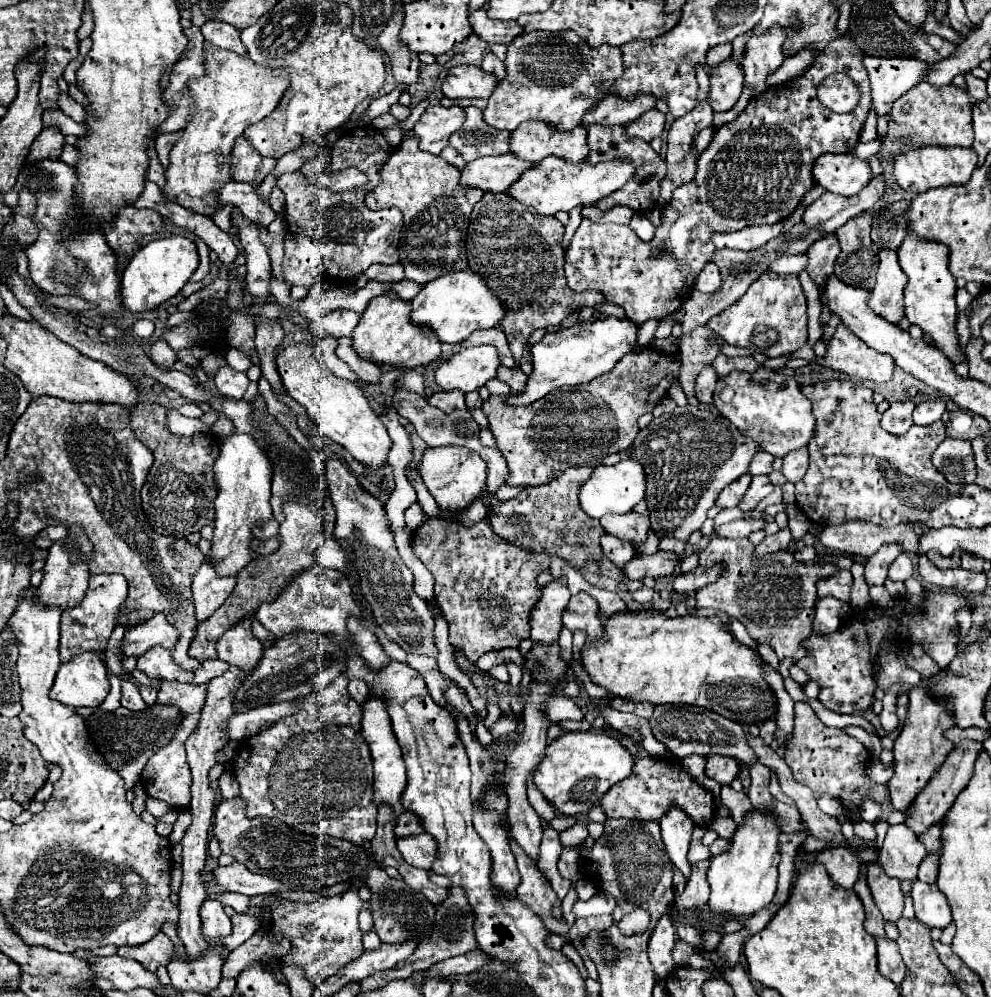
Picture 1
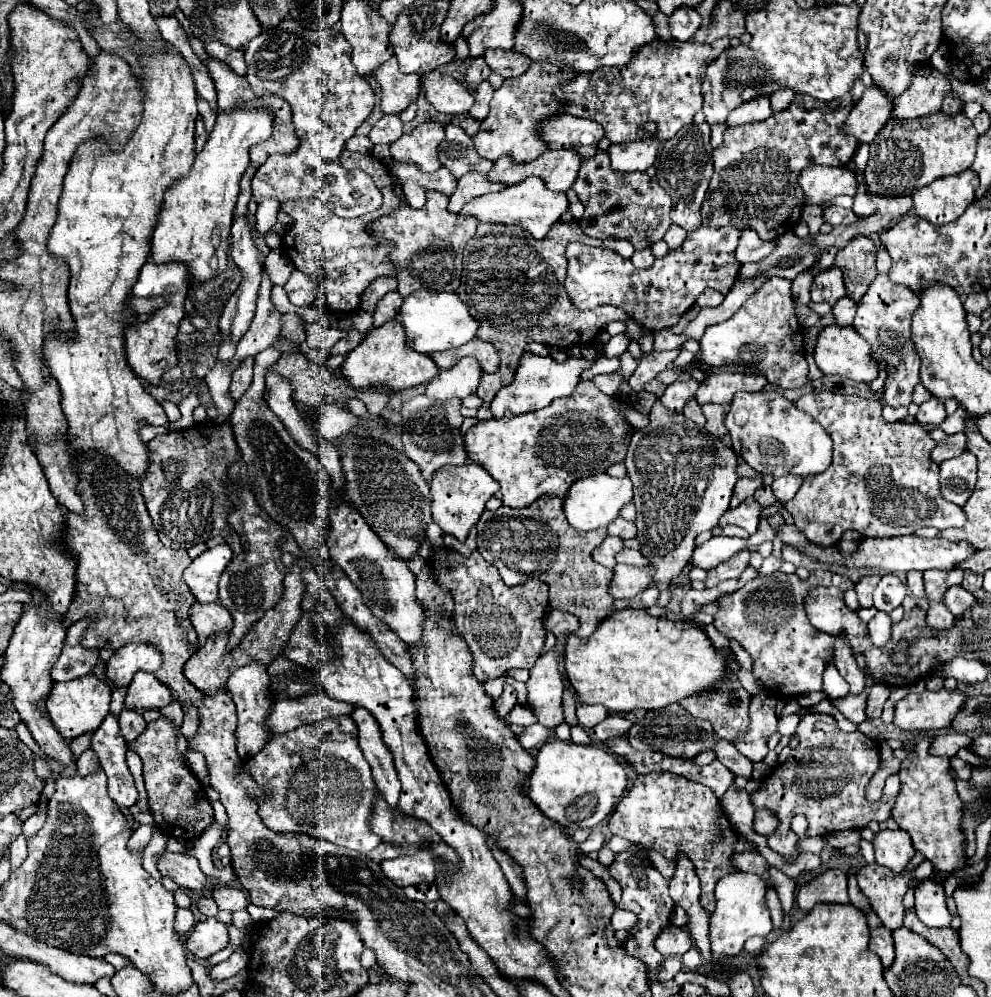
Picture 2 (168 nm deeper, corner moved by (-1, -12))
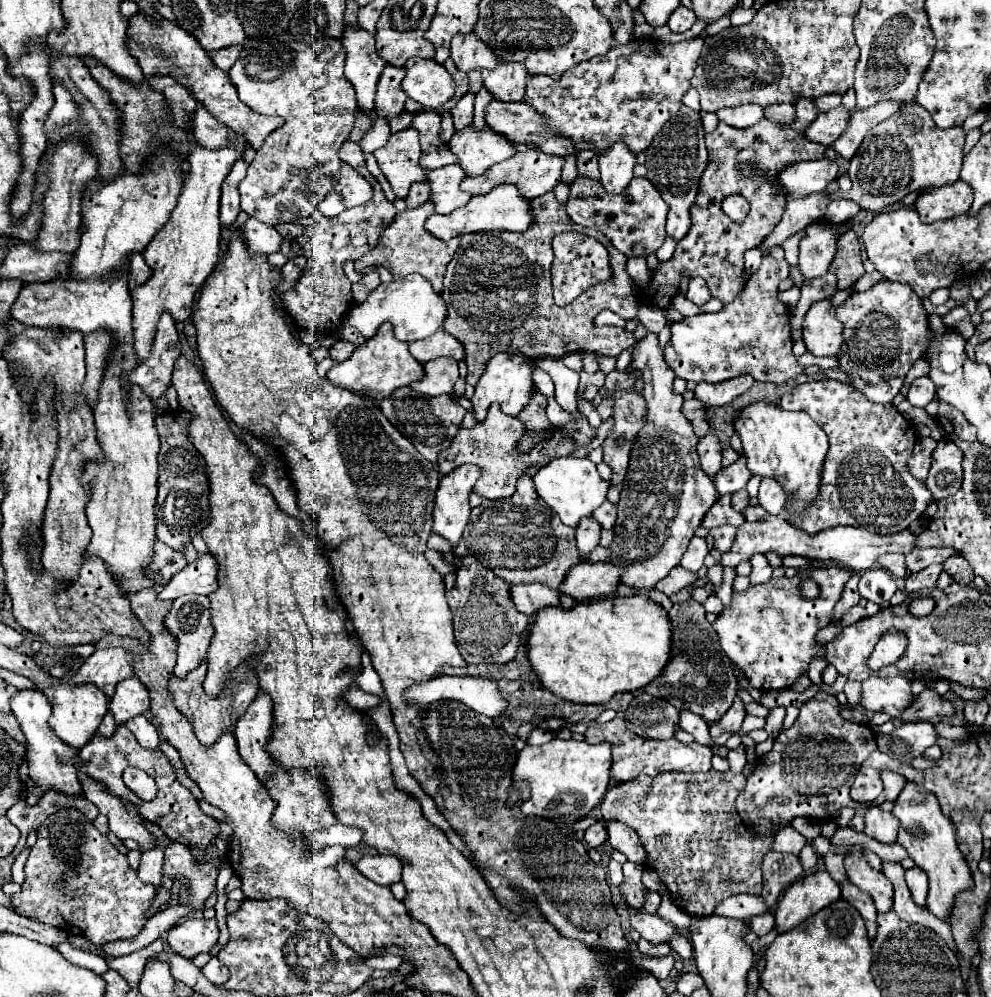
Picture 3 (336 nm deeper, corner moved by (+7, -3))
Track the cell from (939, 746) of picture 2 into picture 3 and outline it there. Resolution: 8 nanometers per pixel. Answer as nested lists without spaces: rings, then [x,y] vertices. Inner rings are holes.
[[[928,721],[904,723],[896,727],[892,733],[876,733],[878,749],[900,763],[910,763],[912,757],[920,757],[924,749],[936,743],[934,725]]]

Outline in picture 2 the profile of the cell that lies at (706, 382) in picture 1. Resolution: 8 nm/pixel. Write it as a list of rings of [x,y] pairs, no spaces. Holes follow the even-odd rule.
[[[704,404],[702,412],[706,416],[706,430],[714,436],[724,436],[726,434],[726,426],[724,426],[726,408],[718,404]]]

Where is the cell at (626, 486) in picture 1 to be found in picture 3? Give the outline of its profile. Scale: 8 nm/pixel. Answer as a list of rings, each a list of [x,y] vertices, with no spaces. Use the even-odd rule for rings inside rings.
[[[560,457],[550,461],[532,477],[532,481],[538,497],[544,499],[544,503],[554,513],[558,513],[564,525],[570,525],[570,527],[578,525],[582,517],[590,517],[592,511],[598,505],[602,505],[602,501],[606,501],[606,491],[610,487],[610,481],[604,481],[598,475],[596,463],[592,463],[590,459],[574,459],[574,457]]]

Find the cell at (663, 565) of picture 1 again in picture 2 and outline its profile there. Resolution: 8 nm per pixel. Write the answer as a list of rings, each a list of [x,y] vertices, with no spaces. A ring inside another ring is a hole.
[[[616,564],[614,582],[610,584],[610,594],[614,594],[614,598],[620,600],[630,600],[652,584],[652,574],[654,574],[652,566],[636,568],[626,564]]]

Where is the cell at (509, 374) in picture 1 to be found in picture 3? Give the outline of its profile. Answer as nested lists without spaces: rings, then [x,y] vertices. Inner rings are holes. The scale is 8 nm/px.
[[[546,193],[536,201],[544,201],[542,225],[530,225],[520,235],[512,233],[470,233],[460,239],[448,271],[444,275],[442,299],[446,303],[446,319],[442,329],[456,337],[466,349],[468,375],[466,381],[474,385],[486,369],[486,361],[502,353],[520,353],[530,363],[552,357],[560,359],[568,353],[594,351],[606,357],[618,357],[624,349],[636,343],[634,333],[614,327],[596,327],[594,317],[602,309],[610,309],[624,319],[638,315],[640,299],[638,287],[626,273],[628,257],[622,257],[618,249],[606,243],[610,255],[612,277],[582,293],[574,303],[556,307],[550,289],[550,263],[552,263],[552,237],[558,231],[572,227],[566,215],[566,207],[556,201],[554,193]]]

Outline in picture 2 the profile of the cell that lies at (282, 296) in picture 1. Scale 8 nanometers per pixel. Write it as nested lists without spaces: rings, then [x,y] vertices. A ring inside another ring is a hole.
[[[270,250],[268,256],[266,256],[264,266],[266,266],[268,278],[270,278],[274,284],[278,284],[278,286],[286,284],[288,276],[290,276],[292,270],[294,270],[294,264],[292,264],[280,250]]]

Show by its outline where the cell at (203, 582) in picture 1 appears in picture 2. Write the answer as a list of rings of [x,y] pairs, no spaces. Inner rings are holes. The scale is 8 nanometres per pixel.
[[[220,602],[194,604],[190,610],[190,618],[196,628],[200,644],[204,644],[214,632],[222,632],[222,630],[232,628],[232,616]]]

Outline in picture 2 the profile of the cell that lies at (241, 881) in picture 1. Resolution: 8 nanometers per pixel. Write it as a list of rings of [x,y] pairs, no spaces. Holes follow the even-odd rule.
[[[164,852],[158,860],[158,870],[174,878],[174,882],[186,890],[214,890],[218,886],[214,878],[202,874],[196,858],[192,856]]]

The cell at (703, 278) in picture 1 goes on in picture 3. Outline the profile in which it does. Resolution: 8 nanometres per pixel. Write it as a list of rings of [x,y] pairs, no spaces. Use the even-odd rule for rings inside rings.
[[[694,277],[694,281],[688,283],[686,299],[692,301],[694,305],[704,305],[710,301],[710,291],[706,287],[706,281],[702,277]]]

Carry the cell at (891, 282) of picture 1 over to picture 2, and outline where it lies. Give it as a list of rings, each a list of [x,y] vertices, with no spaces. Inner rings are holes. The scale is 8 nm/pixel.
[[[886,274],[876,276],[876,280],[870,284],[862,300],[858,302],[856,318],[854,318],[854,330],[872,346],[872,352],[878,360],[888,362],[888,380],[884,384],[884,404],[890,404],[892,408],[908,406],[912,402],[912,390],[920,382],[918,370],[920,362],[914,354],[914,346],[910,342],[910,318],[912,310],[918,306],[920,298],[906,286],[890,282]]]

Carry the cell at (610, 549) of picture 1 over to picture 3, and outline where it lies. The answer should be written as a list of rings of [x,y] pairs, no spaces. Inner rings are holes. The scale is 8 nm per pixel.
[[[586,517],[576,525],[576,543],[578,543],[578,549],[580,549],[582,557],[586,557],[594,547],[598,547],[600,529],[602,527],[592,517]]]

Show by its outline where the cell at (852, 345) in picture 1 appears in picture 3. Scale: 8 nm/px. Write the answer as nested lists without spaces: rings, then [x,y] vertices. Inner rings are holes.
[[[830,299],[816,301],[802,323],[804,343],[812,355],[836,357],[842,345],[842,323],[836,319],[836,311]]]

